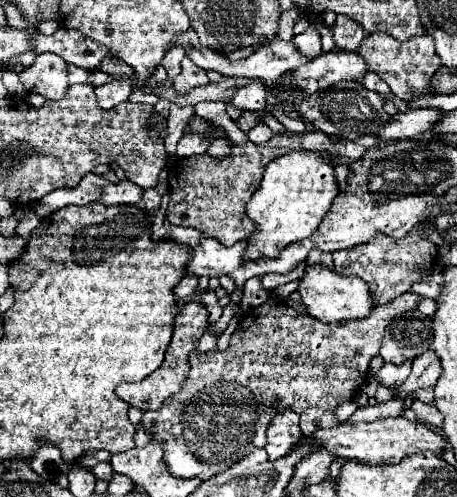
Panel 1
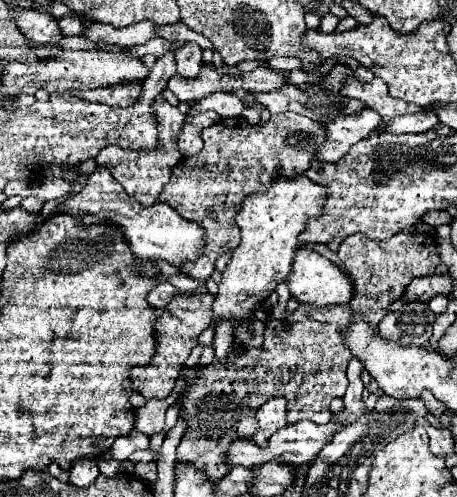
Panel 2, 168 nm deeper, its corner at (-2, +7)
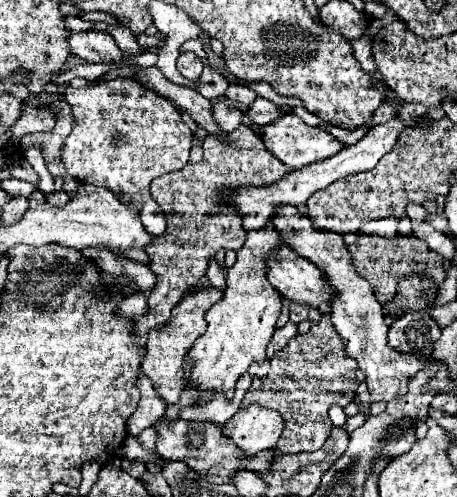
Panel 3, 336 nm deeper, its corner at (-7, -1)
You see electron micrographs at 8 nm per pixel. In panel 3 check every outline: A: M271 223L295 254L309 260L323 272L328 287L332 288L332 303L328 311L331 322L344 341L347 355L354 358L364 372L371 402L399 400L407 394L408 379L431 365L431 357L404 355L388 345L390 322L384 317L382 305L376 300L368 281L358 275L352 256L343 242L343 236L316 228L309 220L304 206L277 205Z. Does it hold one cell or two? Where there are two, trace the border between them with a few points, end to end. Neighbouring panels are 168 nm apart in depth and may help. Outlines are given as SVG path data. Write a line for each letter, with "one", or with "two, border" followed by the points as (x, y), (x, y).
A: one

